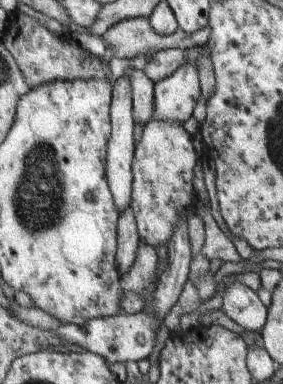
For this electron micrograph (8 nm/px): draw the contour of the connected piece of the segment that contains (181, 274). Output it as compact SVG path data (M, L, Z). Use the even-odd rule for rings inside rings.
M180 214L178 224L174 228L174 234L166 243L168 268L161 274L155 295L143 311L139 313L122 312L114 316L95 318L83 325L66 323L56 328L54 332L68 344L78 344L88 351L103 356L111 363L124 362L127 364L130 361L136 362L148 358L155 348L154 338L156 338L158 327L164 322L172 308L176 306L180 294L189 281L193 260L186 218Z

